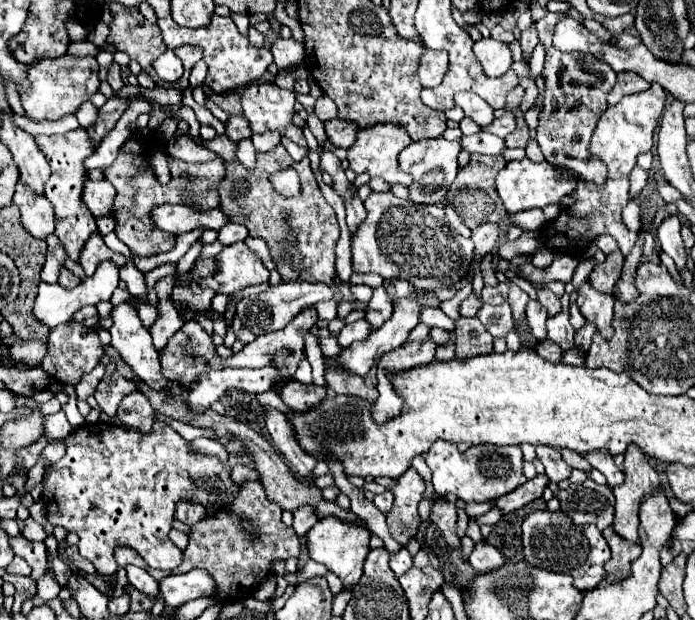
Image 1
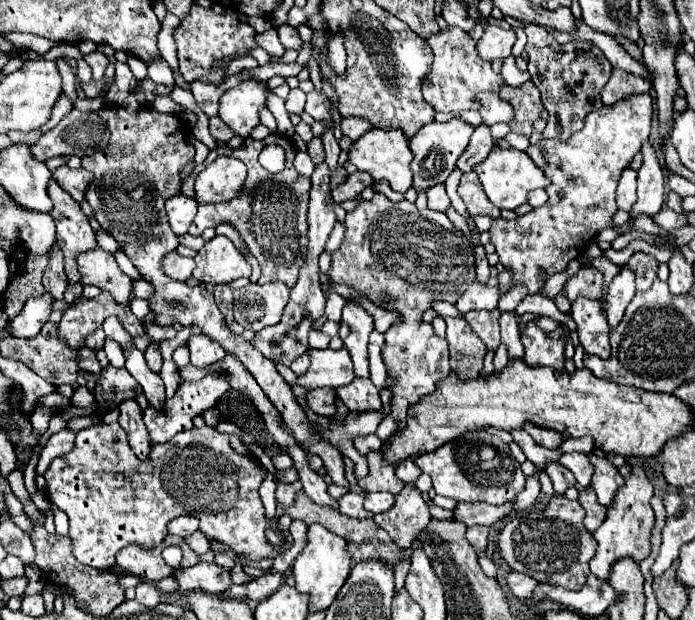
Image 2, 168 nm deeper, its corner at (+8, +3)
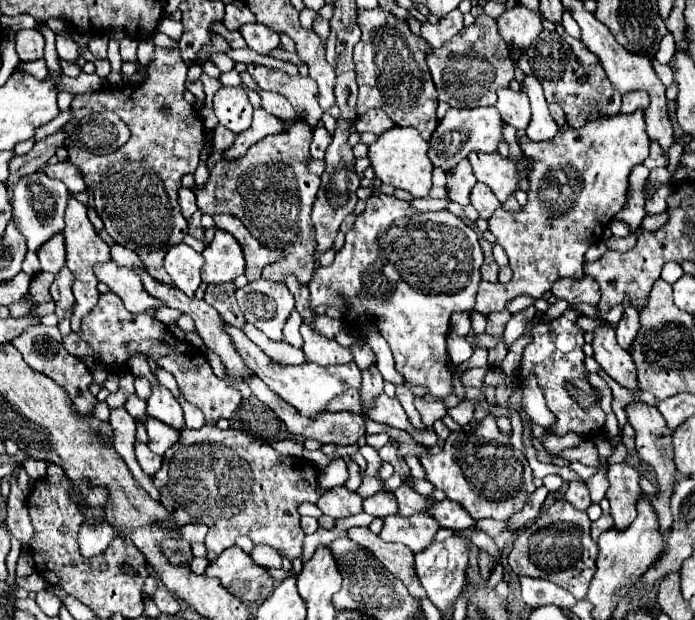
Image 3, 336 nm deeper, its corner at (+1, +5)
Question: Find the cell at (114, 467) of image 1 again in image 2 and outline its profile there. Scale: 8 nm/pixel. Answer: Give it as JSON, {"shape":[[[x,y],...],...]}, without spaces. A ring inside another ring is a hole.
{"shape":[[[92,424],[76,434],[74,448],[52,460],[44,478],[46,478],[46,498],[58,506],[70,518],[70,538],[72,550],[78,562],[98,568],[110,570],[116,566],[116,552],[138,544],[142,550],[154,550],[166,538],[166,524],[182,514],[190,514],[202,520],[202,532],[210,540],[218,540],[228,544],[238,554],[246,554],[250,560],[260,560],[276,552],[266,542],[264,530],[268,526],[264,516],[264,506],[258,496],[258,488],[266,476],[266,468],[248,456],[238,454],[226,434],[218,434],[212,426],[192,428],[184,436],[178,436],[166,444],[152,444],[150,456],[140,460],[128,440],[126,432],[120,424]]]}

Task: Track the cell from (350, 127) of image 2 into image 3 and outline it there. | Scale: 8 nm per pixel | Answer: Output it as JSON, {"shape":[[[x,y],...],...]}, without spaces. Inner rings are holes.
{"shape":[[[367,110],[365,114],[359,116],[355,130],[357,132],[373,132],[373,134],[383,134],[389,128],[393,128],[393,120],[383,112],[383,110]]]}

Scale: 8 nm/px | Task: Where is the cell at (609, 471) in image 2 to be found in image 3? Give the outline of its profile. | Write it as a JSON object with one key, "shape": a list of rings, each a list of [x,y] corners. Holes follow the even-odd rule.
{"shape":[[[611,464],[609,466],[609,490],[607,500],[611,504],[611,516],[613,516],[613,528],[625,530],[629,522],[637,516],[637,498],[641,496],[639,486],[639,472],[631,468],[629,464]]]}

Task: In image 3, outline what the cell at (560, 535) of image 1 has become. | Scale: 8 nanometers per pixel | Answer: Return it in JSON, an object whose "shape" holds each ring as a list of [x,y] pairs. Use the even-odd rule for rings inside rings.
{"shape":[[[559,500],[551,504],[539,518],[535,518],[525,530],[521,530],[509,552],[509,566],[517,576],[531,576],[549,580],[565,590],[569,590],[577,600],[583,600],[589,582],[597,570],[595,556],[597,544],[589,536],[589,516],[573,508],[569,502]]]}

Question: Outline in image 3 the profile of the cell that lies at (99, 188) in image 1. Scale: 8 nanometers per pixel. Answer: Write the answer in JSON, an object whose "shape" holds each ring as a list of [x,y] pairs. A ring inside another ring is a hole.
{"shape":[[[57,162],[57,164],[47,164],[41,168],[41,172],[45,172],[49,178],[55,178],[55,180],[61,180],[71,192],[83,192],[87,186],[81,178],[81,172],[69,164],[69,162]]]}

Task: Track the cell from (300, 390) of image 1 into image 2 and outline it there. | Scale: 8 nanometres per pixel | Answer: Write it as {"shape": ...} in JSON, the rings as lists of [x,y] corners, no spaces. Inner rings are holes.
{"shape":[[[316,388],[306,392],[306,404],[308,408],[318,414],[318,416],[334,416],[336,406],[334,406],[334,396],[336,392],[330,388]]]}

